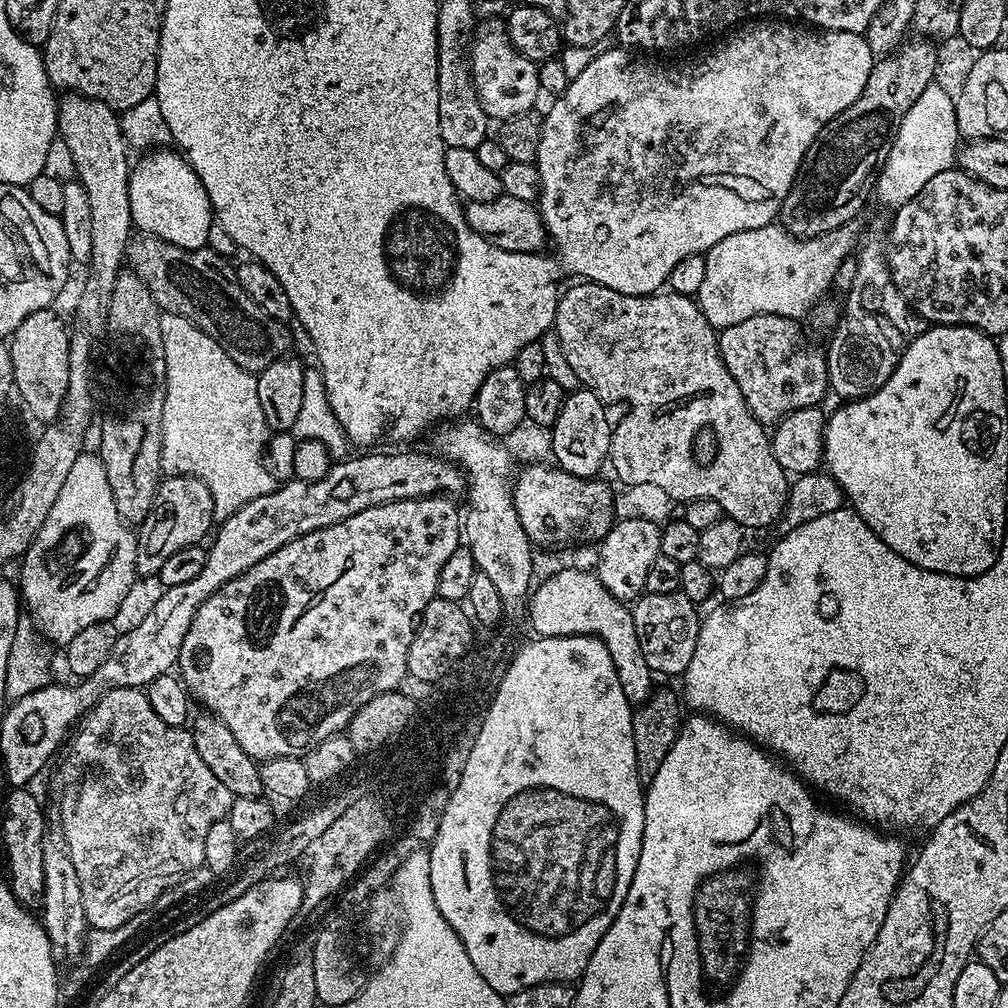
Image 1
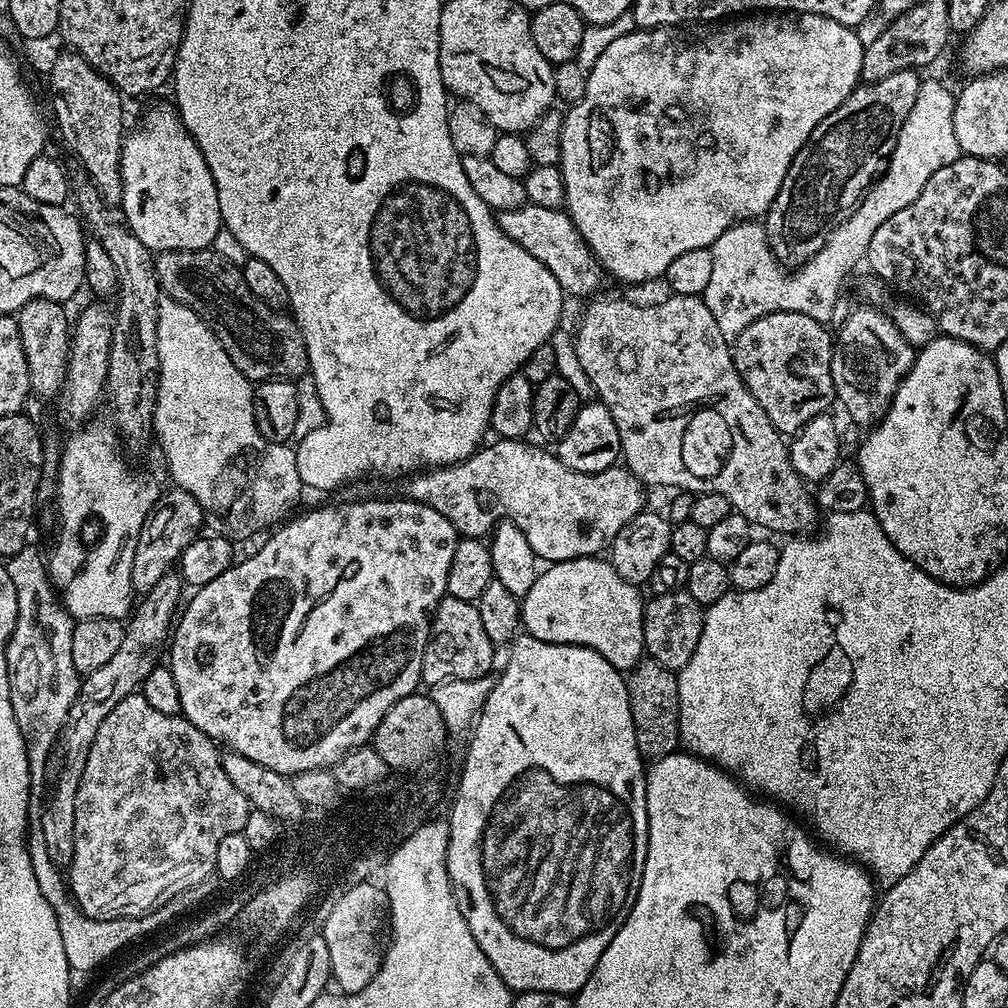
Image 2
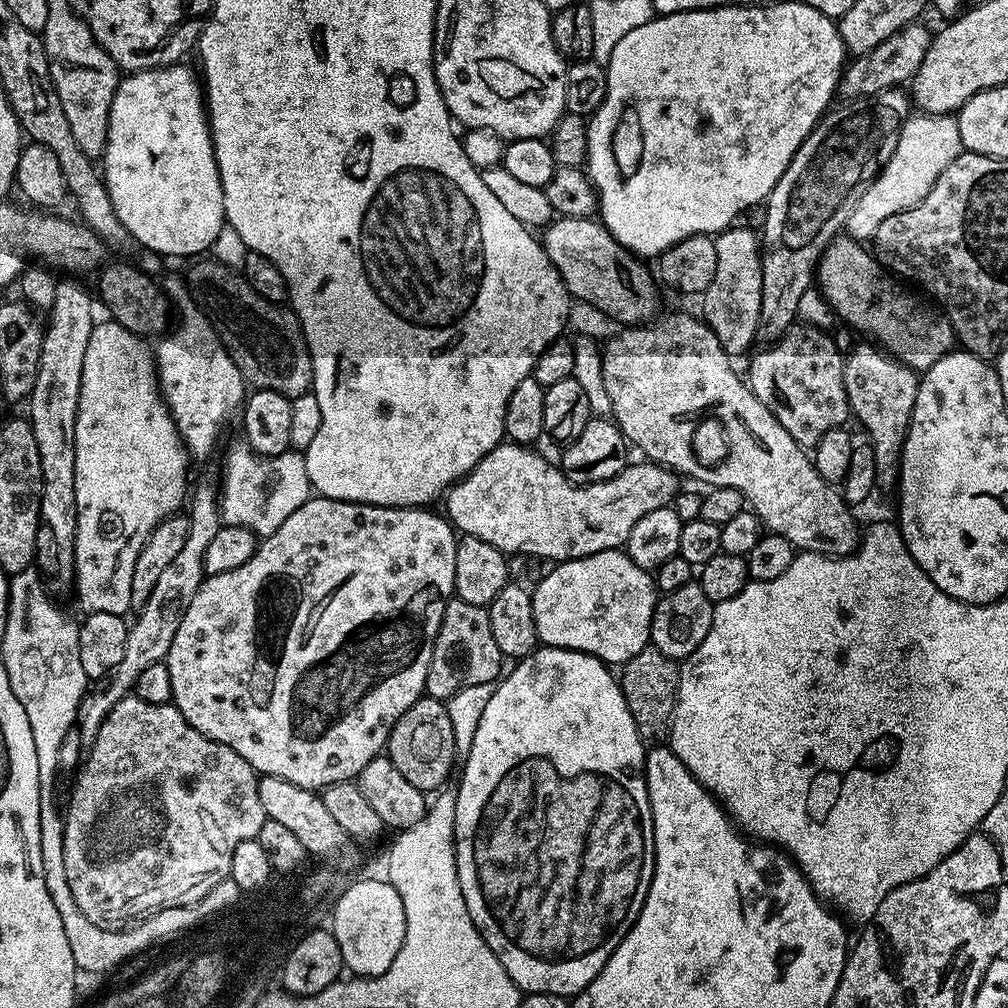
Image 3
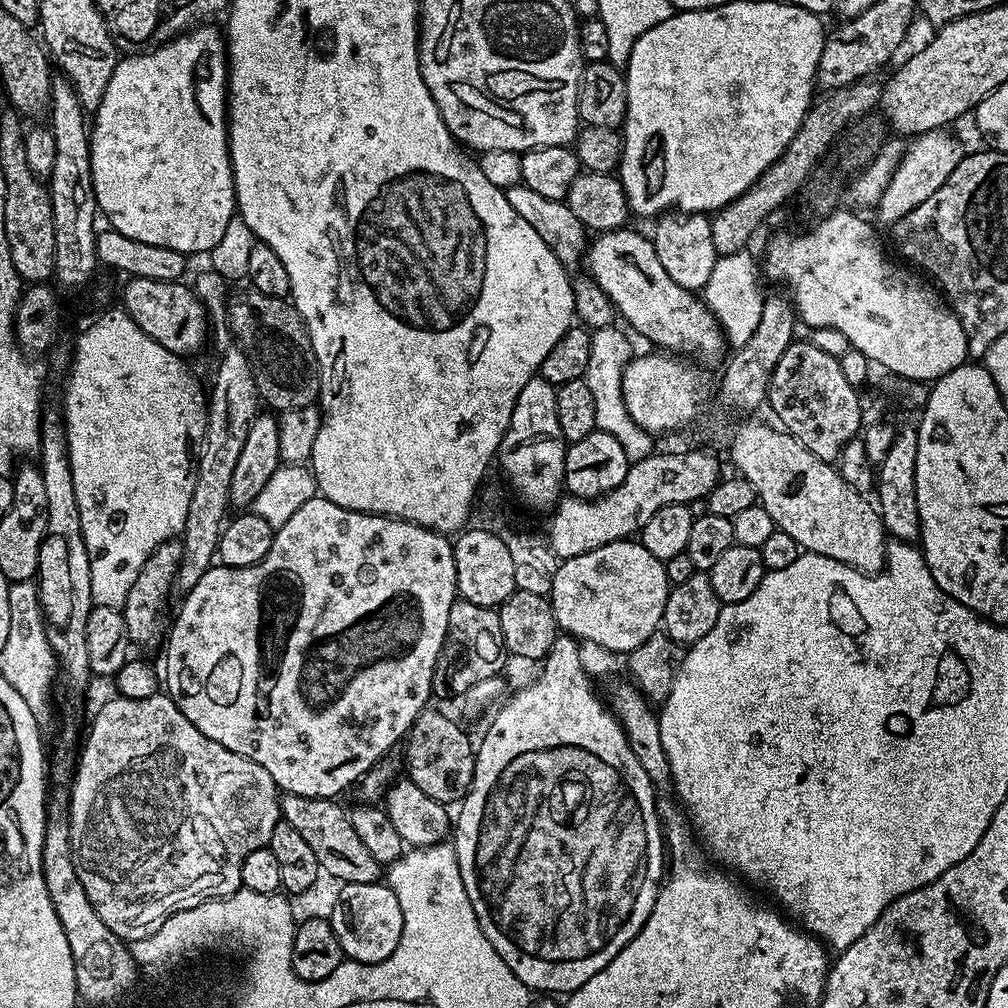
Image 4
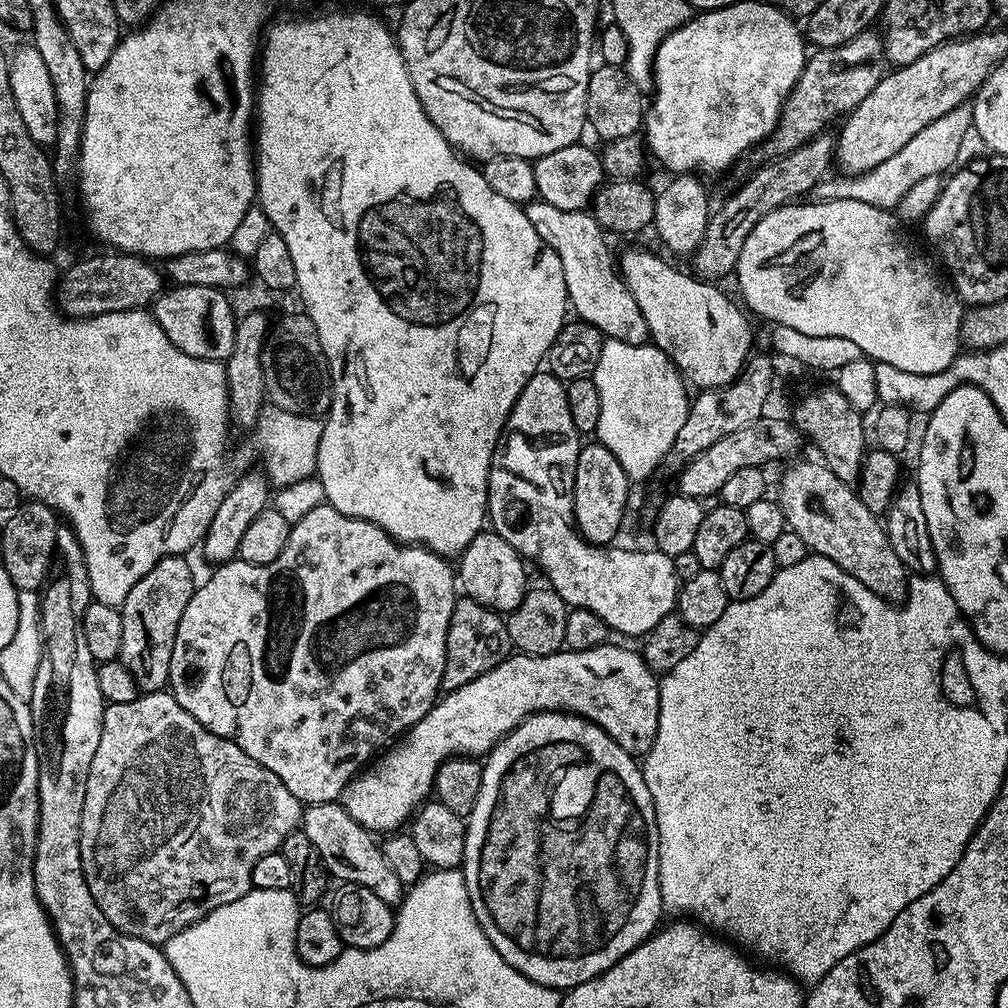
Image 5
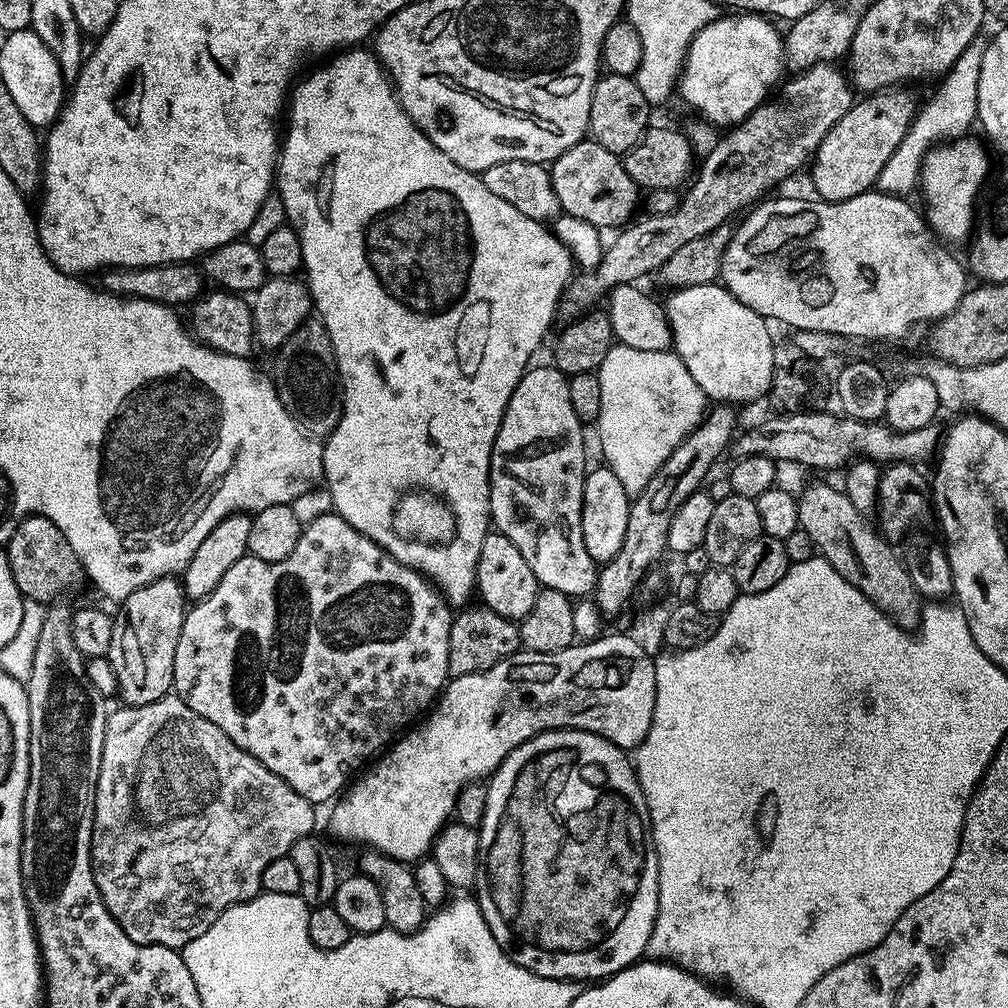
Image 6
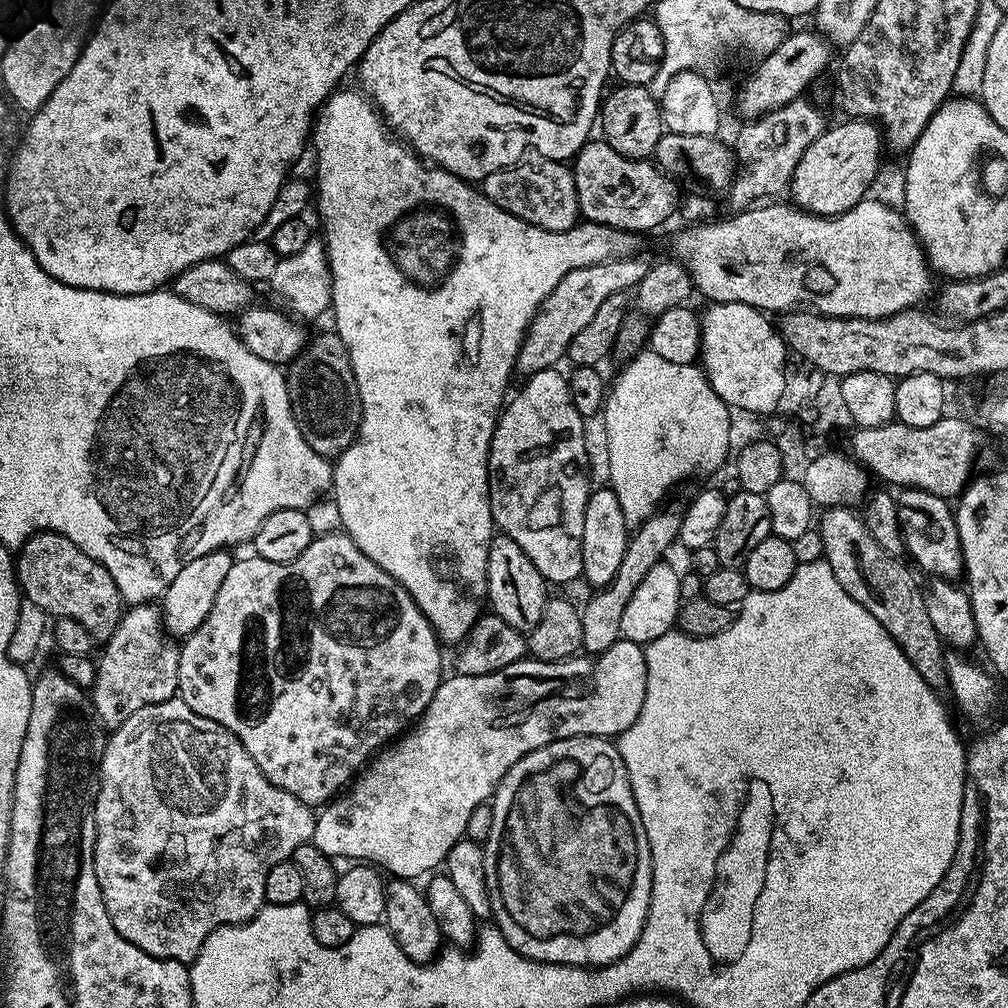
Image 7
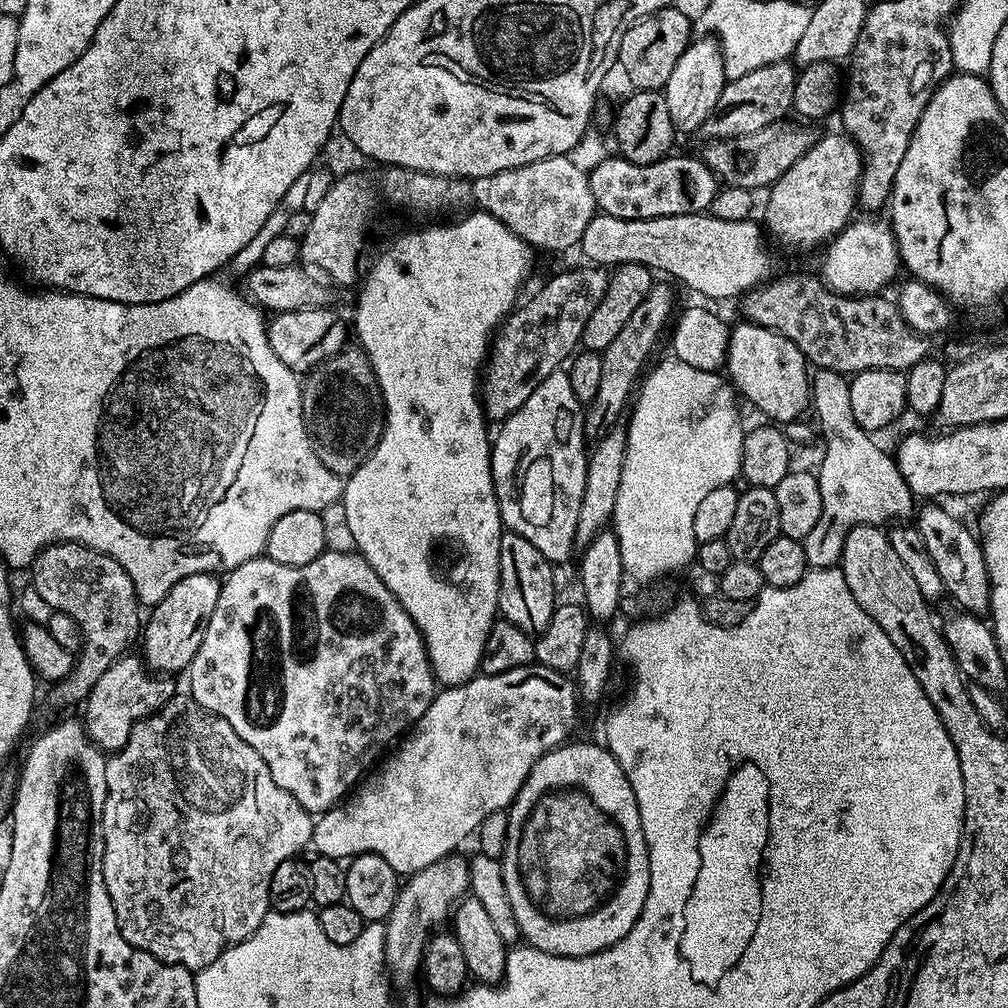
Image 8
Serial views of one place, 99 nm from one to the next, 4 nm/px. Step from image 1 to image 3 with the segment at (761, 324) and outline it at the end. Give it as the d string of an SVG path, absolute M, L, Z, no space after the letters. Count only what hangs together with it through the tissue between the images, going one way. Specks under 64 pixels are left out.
M800 322L789 328L785 336L780 337L775 344L761 347L760 353L748 364L746 383L752 393L774 414L774 418L801 446L815 446L826 434L826 430L841 427L844 419L849 419L848 399L844 385L844 356L836 347L835 339L827 331L813 328L811 323Z

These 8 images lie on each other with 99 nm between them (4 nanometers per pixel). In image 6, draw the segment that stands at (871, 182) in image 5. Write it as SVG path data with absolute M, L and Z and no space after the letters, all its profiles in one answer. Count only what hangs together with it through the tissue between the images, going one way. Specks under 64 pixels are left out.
M977 38L966 46L964 53L954 62L954 66L945 72L940 83L940 89L928 101L923 101L922 107L912 119L910 130L906 130L906 138L898 142L898 150L890 154L890 162L882 166L882 174L878 174L875 187L892 196L909 195L908 191L915 189L920 182L920 167L926 154L933 148L953 140L961 139L971 124L977 123L978 110L978 74L982 74L982 54L988 48L988 40Z

